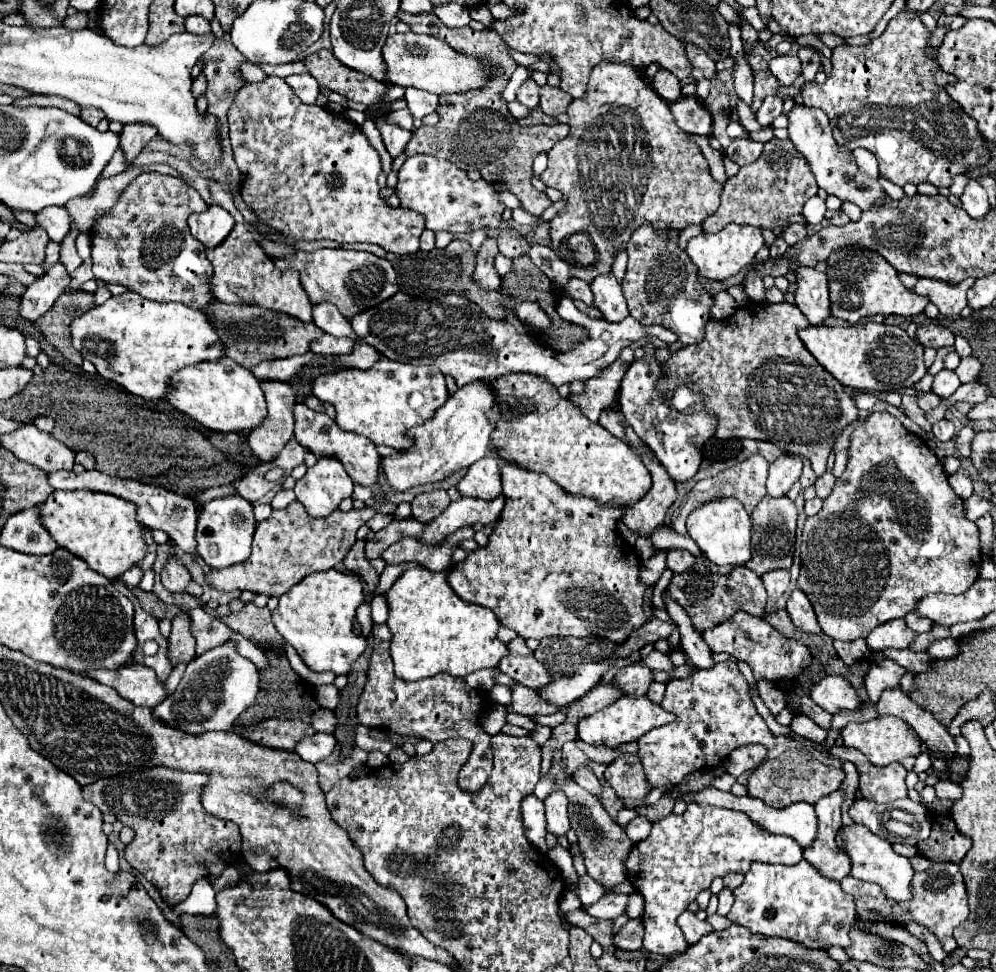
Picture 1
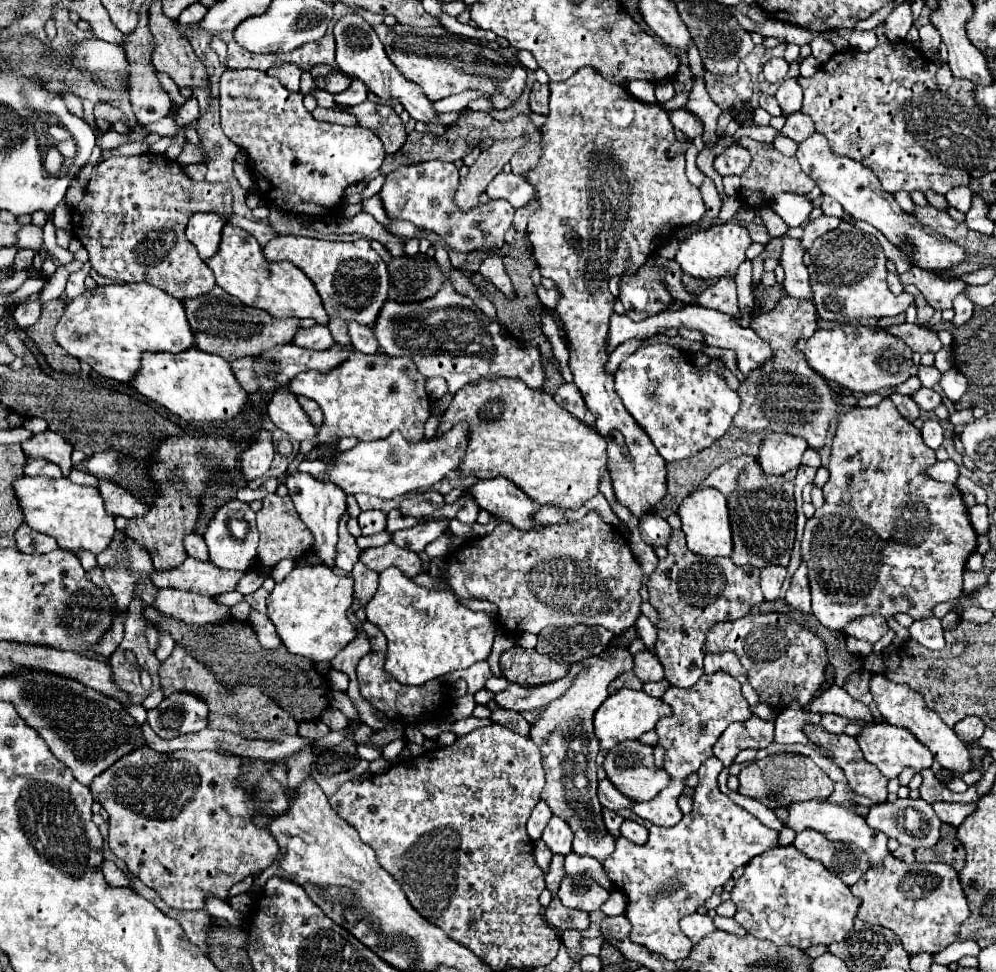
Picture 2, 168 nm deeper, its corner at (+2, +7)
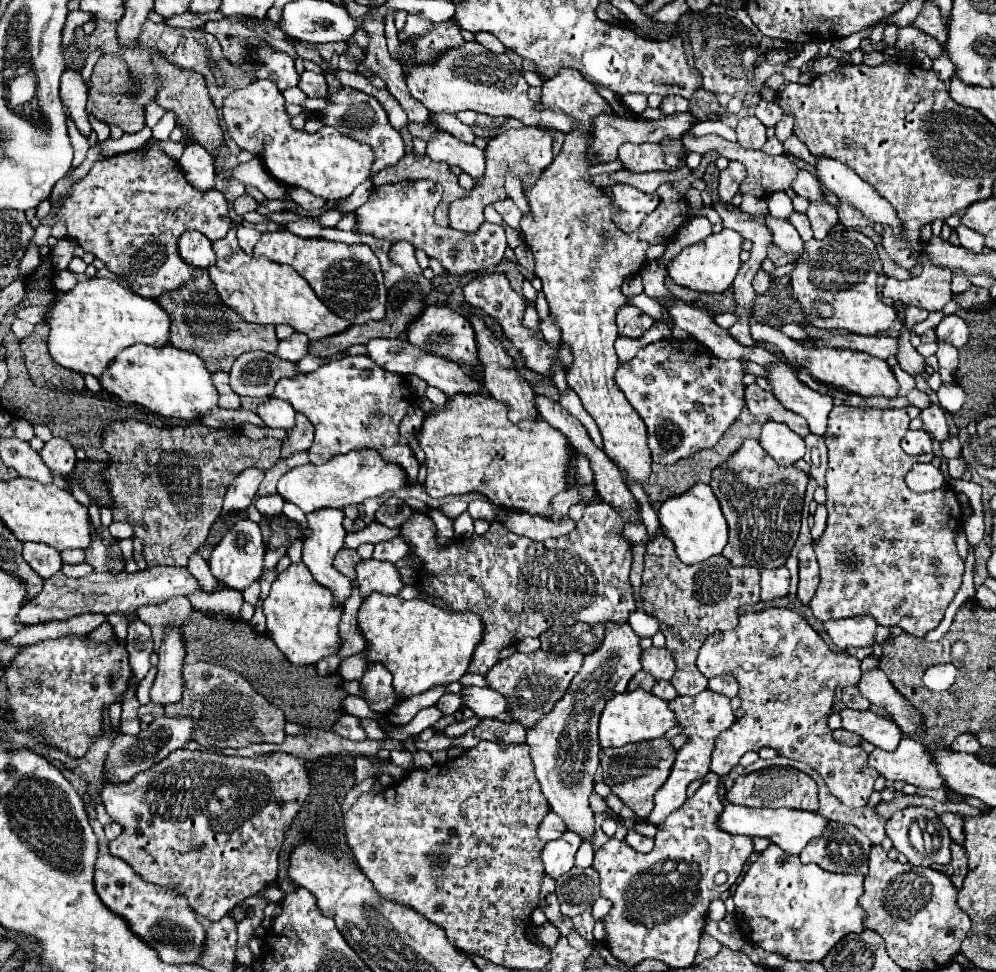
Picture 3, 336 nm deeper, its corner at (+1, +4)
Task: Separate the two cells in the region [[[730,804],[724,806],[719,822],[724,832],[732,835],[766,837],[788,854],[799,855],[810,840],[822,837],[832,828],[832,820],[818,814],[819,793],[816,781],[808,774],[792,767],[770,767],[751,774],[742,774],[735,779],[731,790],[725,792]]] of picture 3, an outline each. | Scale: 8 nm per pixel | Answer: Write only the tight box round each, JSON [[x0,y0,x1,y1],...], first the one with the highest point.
[[725,767,819,812],[719,803,832,855]]

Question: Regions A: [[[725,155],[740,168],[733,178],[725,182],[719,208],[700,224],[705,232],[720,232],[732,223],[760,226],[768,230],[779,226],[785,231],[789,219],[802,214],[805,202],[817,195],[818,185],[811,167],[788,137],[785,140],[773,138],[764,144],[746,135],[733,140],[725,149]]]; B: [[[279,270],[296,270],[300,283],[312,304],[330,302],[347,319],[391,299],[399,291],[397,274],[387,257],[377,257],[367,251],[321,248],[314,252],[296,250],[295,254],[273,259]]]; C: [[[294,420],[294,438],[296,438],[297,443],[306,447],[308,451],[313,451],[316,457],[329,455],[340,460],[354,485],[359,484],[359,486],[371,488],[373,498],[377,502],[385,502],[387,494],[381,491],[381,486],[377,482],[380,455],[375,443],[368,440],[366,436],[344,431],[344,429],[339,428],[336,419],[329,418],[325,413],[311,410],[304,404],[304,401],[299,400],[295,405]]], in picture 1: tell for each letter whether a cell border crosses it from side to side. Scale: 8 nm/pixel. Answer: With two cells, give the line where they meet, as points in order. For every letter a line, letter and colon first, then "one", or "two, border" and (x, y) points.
A: two, border (764, 144), (761, 153), (756, 159), (740, 167)
B: one
C: one

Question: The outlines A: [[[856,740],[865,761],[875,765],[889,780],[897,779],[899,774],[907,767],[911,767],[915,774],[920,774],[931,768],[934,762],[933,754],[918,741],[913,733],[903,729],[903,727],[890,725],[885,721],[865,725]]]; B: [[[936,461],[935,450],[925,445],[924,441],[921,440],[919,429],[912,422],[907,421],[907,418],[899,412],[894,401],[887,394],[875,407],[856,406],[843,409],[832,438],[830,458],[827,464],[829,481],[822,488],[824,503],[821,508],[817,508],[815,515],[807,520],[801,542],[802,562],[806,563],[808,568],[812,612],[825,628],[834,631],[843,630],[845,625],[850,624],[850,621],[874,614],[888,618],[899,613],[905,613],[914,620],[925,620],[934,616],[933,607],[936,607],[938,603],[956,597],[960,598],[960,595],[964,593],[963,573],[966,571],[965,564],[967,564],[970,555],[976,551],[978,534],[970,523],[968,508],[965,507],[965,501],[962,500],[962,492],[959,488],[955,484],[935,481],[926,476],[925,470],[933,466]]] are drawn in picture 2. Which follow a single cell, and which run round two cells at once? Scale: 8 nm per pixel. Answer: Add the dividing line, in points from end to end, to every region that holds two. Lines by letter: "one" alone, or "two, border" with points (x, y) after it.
A: one
B: one

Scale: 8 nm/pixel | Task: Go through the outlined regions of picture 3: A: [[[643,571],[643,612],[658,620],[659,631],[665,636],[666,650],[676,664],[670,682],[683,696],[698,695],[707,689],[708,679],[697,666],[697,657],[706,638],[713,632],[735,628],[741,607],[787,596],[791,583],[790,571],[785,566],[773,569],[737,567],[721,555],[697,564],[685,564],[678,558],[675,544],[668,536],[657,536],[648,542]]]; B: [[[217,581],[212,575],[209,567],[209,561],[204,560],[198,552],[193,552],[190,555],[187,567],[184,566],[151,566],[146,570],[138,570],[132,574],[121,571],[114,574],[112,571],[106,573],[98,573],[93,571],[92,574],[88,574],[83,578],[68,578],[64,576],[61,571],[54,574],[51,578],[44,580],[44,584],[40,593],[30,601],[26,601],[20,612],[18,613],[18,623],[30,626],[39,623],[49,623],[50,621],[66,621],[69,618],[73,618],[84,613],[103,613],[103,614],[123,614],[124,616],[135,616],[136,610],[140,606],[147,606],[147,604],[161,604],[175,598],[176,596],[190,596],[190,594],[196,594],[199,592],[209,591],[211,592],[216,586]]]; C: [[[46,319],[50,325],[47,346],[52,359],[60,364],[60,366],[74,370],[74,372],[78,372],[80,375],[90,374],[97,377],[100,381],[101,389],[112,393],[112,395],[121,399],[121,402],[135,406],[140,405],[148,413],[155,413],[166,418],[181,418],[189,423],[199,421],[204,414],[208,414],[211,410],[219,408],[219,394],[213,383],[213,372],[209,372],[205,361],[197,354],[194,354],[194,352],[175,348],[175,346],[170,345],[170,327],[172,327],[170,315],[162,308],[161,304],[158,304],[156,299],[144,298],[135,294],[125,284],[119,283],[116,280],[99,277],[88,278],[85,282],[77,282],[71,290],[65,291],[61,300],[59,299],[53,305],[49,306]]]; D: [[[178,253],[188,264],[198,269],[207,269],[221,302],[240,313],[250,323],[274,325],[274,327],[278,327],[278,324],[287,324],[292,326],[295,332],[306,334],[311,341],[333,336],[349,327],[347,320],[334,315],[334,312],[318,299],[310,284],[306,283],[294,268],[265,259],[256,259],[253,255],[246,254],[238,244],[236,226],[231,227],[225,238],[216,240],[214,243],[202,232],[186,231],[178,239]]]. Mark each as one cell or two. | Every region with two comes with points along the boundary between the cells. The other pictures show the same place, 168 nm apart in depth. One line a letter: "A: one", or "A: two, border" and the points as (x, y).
A: two, border (760, 569), (759, 598), (761, 600)
B: two, border (187, 567), (187, 570), (205, 590)
C: two, border (169, 345), (154, 347), (136, 343), (129, 346), (97, 377)
D: two, border (213, 243), (211, 247), (216, 260), (207, 269)

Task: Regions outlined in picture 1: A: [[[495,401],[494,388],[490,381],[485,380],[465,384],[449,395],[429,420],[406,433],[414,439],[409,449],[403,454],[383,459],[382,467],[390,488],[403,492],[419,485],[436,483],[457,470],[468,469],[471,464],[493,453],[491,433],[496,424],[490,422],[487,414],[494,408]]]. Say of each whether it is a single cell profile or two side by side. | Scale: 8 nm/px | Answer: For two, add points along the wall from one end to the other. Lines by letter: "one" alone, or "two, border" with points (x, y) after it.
A: one

